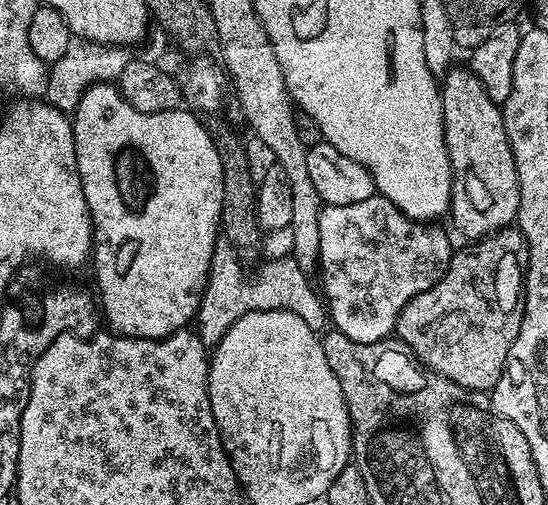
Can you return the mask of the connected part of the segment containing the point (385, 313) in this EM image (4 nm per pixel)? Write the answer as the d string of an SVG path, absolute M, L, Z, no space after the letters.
M375 195L360 203L323 205L318 216L320 247L317 268L322 269L320 293L333 328L356 343L386 341L395 332L400 311L416 295L428 291L450 265L450 237L434 223L412 221L384 196Z

